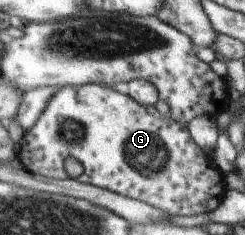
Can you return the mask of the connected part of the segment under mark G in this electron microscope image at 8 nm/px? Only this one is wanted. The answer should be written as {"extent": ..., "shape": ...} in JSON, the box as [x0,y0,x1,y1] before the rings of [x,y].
{"extent":[17,83,226,216],"shape":[[[87,83],[57,89],[45,103],[37,120],[24,131],[19,141],[17,160],[26,171],[48,179],[67,179],[63,162],[73,158],[83,171],[76,178],[80,183],[143,201],[166,215],[195,216],[211,212],[224,198],[226,189],[221,172],[212,160],[207,160],[189,136],[188,128],[164,116],[155,116],[127,95],[120,94],[109,85]]]}

